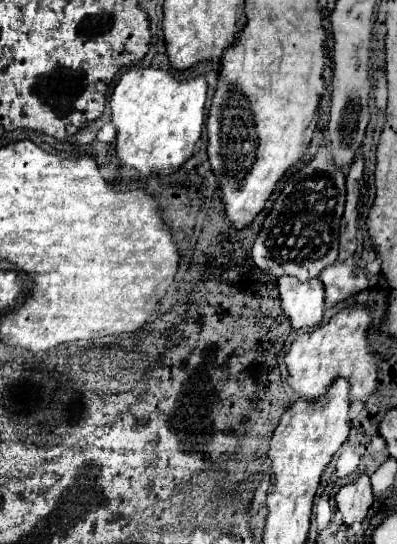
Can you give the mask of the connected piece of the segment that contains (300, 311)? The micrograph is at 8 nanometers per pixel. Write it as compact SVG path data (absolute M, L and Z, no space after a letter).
M291 276L277 280L283 314L289 318L293 330L315 328L323 318L323 284L315 278L299 282Z

